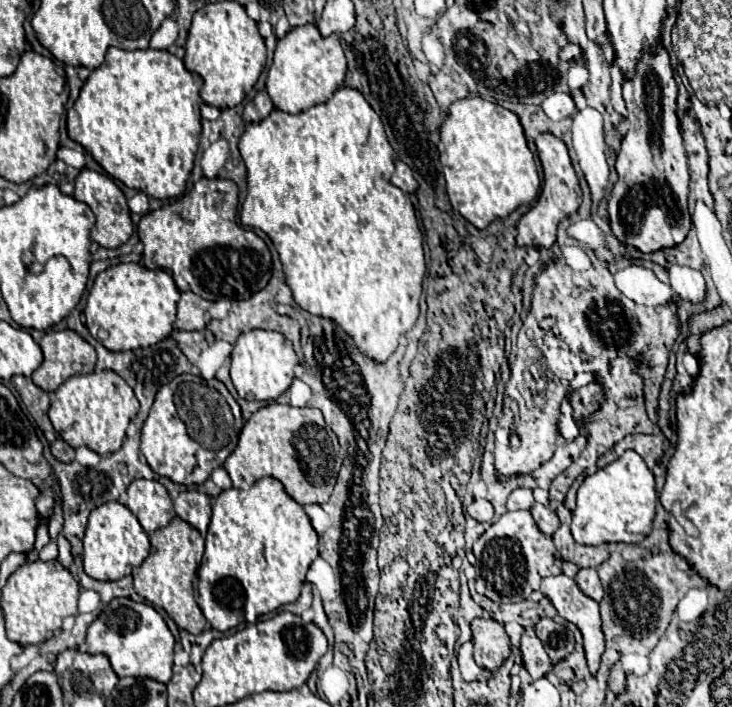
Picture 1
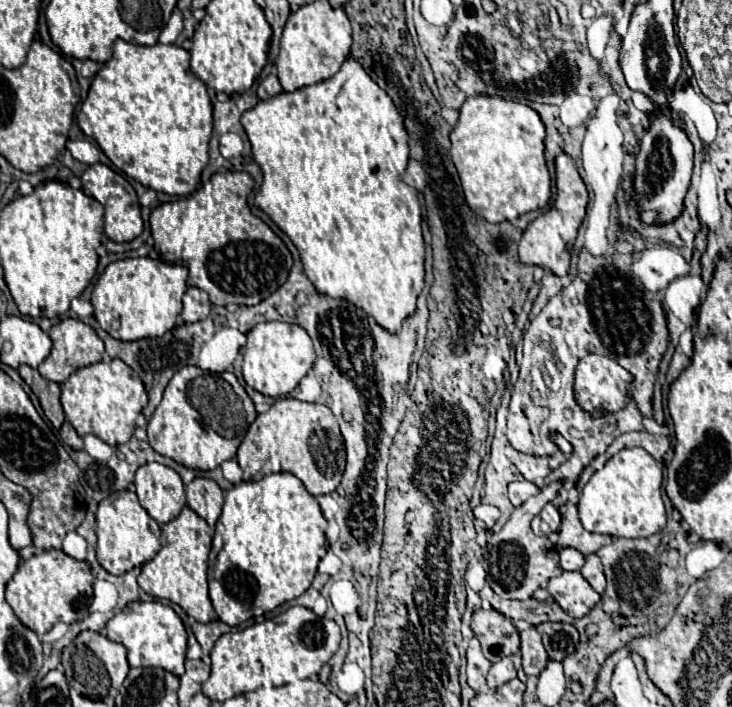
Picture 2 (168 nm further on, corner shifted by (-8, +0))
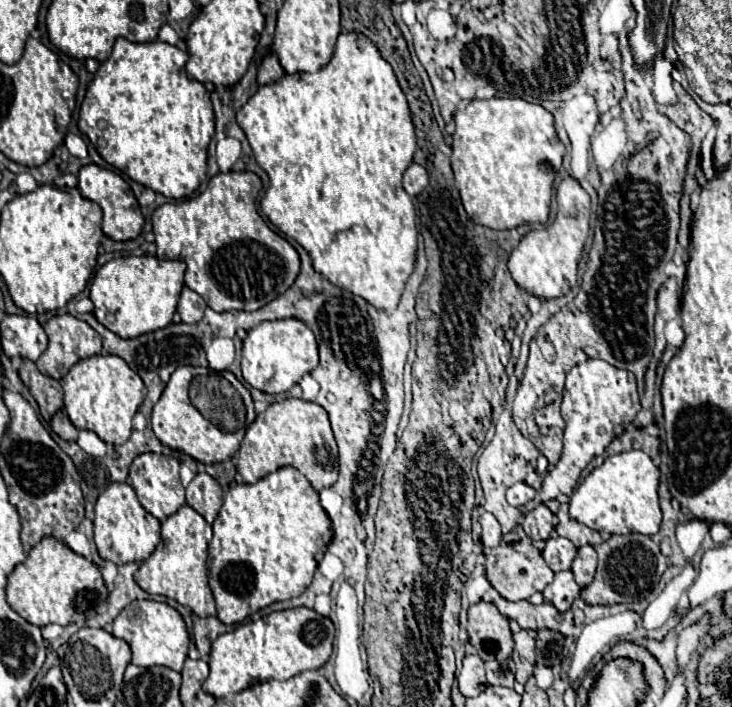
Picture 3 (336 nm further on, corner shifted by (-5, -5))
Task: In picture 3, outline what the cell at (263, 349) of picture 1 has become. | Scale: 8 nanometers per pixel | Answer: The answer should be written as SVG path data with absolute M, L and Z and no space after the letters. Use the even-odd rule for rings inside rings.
M277 319L277 321L263 321L261 325L253 327L247 337L243 339L243 355L241 355L241 369L245 381L265 393L283 393L289 391L299 379L313 371L319 365L319 351L317 341L311 329L299 319Z

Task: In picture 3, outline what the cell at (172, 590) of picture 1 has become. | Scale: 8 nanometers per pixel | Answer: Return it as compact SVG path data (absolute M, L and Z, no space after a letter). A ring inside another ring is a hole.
M183 505L177 513L169 515L167 519L161 521L161 543L157 545L157 549L151 553L149 559L145 559L137 573L135 573L135 581L137 585L153 595L165 595L171 597L175 601L179 601L181 605L191 607L191 611L199 617L207 617L207 615L215 615L215 599L213 593L209 589L207 583L207 539L205 539L205 519L189 505Z

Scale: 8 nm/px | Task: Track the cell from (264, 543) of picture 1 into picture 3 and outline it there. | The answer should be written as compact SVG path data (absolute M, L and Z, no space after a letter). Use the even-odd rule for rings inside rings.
M283 467L253 485L239 483L223 497L223 507L213 521L213 539L209 543L209 585L217 601L217 617L225 625L241 623L259 609L301 595L315 573L315 555L331 541L331 519L321 507L319 493L311 487L307 477L295 467Z

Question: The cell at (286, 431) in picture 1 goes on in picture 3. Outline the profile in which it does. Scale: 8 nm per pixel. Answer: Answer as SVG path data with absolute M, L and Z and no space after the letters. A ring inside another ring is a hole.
M291 397L281 403L271 403L249 425L237 459L237 471L241 473L243 481L257 483L265 475L285 465L299 469L317 491L331 487L337 481L337 443L329 425L327 411L321 405Z

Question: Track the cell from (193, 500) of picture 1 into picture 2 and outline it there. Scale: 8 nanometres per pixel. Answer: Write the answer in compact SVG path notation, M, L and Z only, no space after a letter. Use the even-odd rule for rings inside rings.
M194 478L186 486L186 504L208 522L208 526L214 526L220 518L224 494L220 486L214 480L208 478Z

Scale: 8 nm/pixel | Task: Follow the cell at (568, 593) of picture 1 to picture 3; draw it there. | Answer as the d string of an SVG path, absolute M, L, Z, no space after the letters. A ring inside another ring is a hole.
M571 571L555 573L555 579L545 587L543 597L551 605L555 605L561 613L565 613L571 607L571 603L579 597L579 585L575 583L573 573Z

